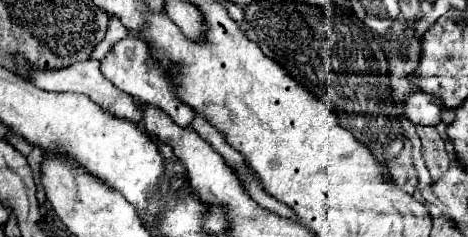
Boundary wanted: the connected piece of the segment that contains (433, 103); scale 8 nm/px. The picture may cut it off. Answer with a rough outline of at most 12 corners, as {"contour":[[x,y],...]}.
{"contour":[[425,92],[403,100],[403,116],[435,126],[445,112],[439,98]]}

